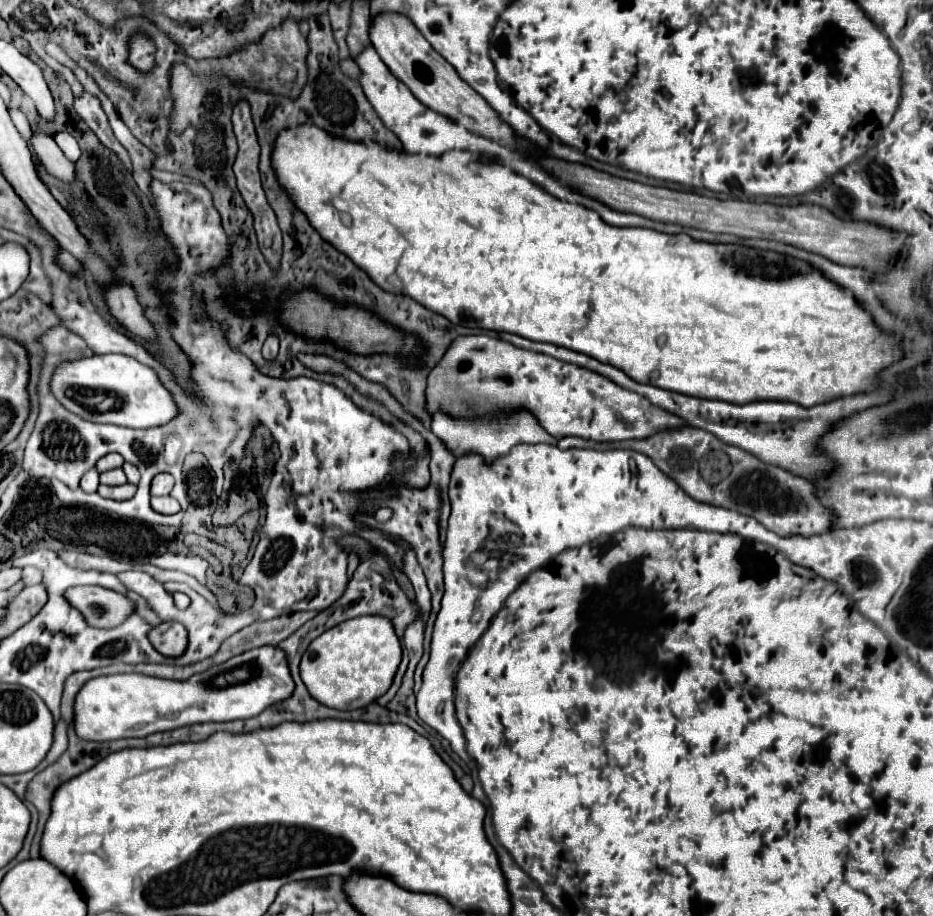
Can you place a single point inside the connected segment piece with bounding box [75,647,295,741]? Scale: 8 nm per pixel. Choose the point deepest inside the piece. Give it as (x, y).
(132, 705)

